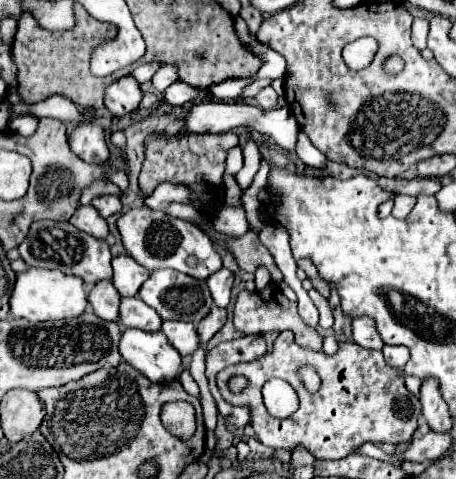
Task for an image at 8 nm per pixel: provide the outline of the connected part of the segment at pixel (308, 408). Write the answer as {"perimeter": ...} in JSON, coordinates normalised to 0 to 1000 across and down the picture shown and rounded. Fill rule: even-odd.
{"perimeter":[[[638,691],[612,695],[599,716],[599,733],[586,733],[577,749],[489,770],[476,783],[476,808],[489,833],[507,837],[511,846],[550,850],[550,891],[577,929],[629,942],[664,933],[691,958],[708,962],[752,958],[779,946],[796,925],[897,925],[923,866],[923,841],[893,816],[879,770],[849,762],[836,733],[800,729],[765,712],[743,712],[739,737],[717,741],[708,733],[656,724],[643,712]],[[660,762],[686,762],[708,791],[708,804],[695,820],[678,820],[656,795],[651,770]],[[515,783],[533,783],[542,791],[542,812],[524,820],[502,812],[502,791]],[[594,787],[629,795],[656,829],[656,854],[629,875],[607,875],[577,850],[572,808]]]}

